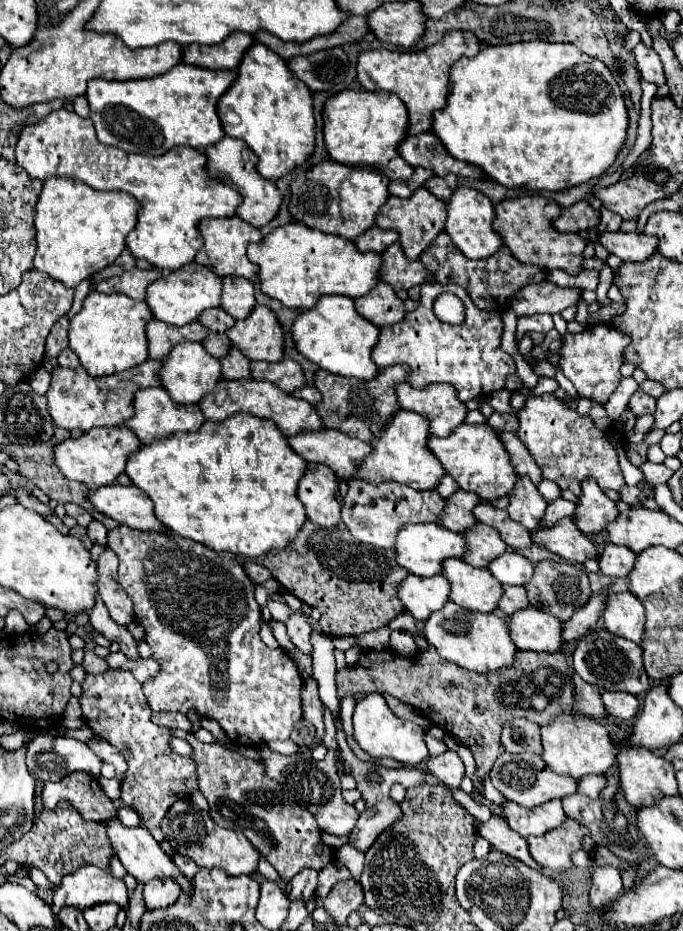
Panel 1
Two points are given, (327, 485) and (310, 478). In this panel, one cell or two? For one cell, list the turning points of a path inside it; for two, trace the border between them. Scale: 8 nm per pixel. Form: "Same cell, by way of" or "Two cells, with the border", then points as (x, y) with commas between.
Same cell, by way of (319, 478)

